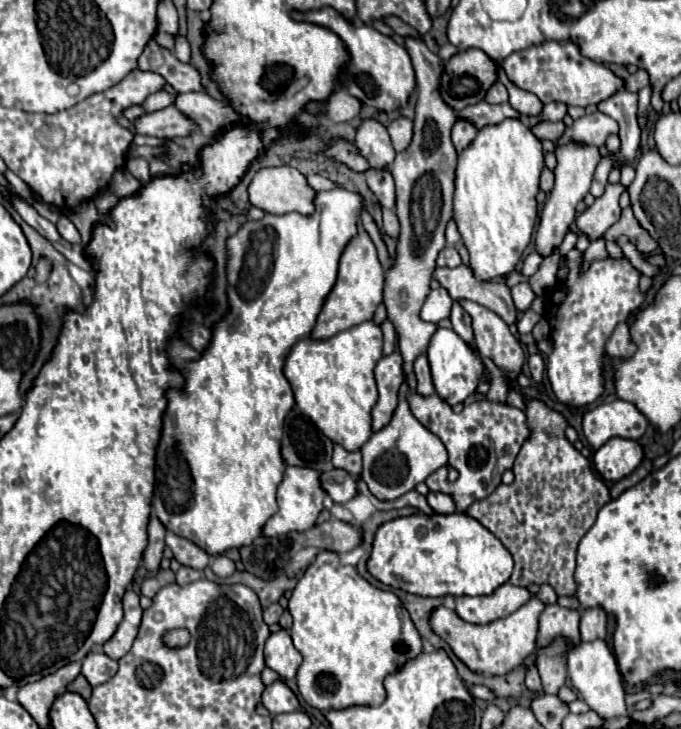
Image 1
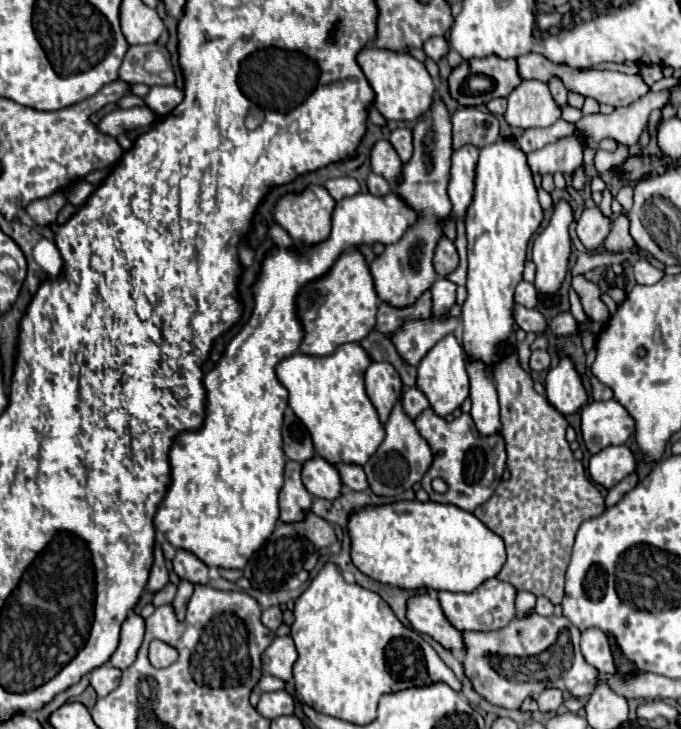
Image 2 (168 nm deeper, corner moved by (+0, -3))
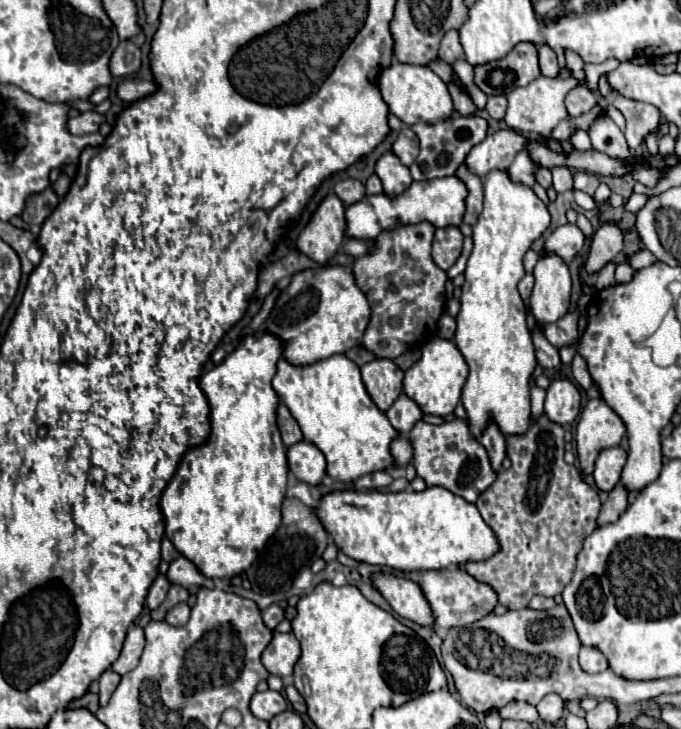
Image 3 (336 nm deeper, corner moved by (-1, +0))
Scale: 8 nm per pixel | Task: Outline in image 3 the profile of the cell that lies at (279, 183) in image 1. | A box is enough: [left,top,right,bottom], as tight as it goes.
[297,194,345,264]

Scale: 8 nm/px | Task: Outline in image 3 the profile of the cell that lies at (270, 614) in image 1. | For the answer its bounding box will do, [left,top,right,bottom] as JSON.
[263,604,283,630]

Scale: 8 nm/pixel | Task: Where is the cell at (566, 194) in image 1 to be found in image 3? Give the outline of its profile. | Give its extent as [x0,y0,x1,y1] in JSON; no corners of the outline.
[531,254,571,324]

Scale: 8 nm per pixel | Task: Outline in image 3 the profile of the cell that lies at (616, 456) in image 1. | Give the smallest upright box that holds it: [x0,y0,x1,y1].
[593,446,627,492]

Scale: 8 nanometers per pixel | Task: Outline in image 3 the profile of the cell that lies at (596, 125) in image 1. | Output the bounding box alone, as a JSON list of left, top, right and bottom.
[507,152,539,186]

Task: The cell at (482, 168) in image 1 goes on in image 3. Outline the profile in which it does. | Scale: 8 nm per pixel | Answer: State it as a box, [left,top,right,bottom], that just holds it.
[455,170,551,434]

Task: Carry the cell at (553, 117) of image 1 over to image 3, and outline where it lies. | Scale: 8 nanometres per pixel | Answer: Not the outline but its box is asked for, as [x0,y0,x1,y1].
[537,44,559,78]

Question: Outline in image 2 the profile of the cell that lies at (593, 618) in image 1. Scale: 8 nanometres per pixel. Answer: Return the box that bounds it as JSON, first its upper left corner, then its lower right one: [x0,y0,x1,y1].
[582,627,617,673]

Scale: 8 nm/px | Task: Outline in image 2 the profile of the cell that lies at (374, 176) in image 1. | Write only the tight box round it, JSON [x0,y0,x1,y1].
[368,173,390,197]

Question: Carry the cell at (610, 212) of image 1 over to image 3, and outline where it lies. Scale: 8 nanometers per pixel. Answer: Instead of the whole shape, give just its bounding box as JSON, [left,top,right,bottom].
[543,224,585,264]

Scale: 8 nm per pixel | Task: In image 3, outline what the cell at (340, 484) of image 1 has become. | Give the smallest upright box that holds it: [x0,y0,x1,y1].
[287,440,327,486]

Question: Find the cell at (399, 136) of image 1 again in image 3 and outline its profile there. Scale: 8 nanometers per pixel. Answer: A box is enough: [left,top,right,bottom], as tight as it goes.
[393,126,419,166]

